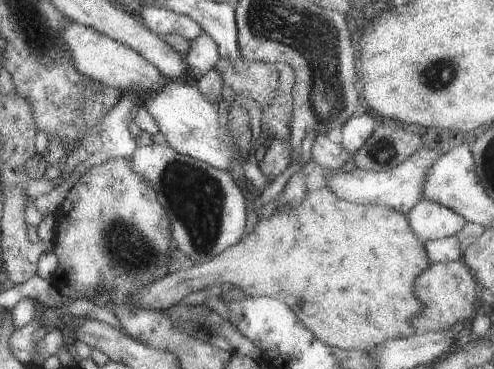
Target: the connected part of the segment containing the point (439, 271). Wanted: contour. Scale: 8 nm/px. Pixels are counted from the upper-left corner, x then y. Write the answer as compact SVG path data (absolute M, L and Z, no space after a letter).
M459 259L444 263L430 263L414 280L413 296L421 303L420 313L411 319L411 326L416 332L444 331L457 322L466 323L475 314L474 299L478 285L465 263Z

